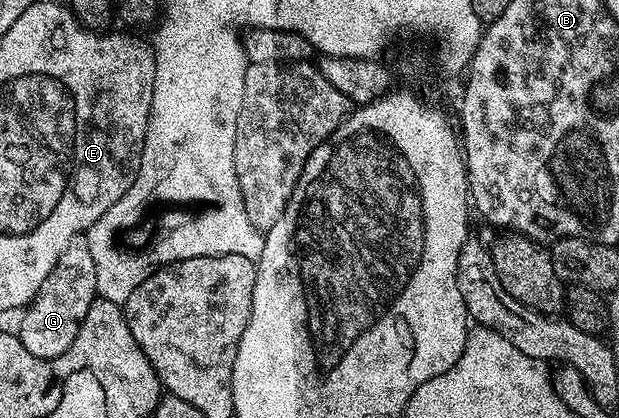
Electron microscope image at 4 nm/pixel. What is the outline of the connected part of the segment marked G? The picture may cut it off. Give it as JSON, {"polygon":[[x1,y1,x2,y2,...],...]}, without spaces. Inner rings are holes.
{"polygon":[[79,233,74,236,74,240,70,240,70,244,66,244,66,252,58,256,58,264,54,264,50,276,46,276,42,282,42,288,38,288,34,300,19,315,18,337,26,352,35,358,62,356,62,352,74,344,74,336,78,336,78,328,86,312,90,312,90,304,97,297,94,256,90,252,87,237]]}

